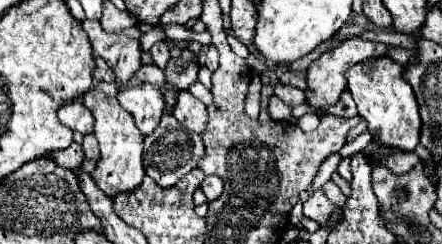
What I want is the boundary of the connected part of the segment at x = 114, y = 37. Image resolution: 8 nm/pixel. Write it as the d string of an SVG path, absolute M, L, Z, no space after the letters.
M84 20L82 28L88 34L94 54L100 54L112 68L118 90L124 90L128 86L128 80L142 66L140 64L142 50L138 46L140 30L132 26L118 34L108 34L108 32L102 32L100 24L94 20Z

